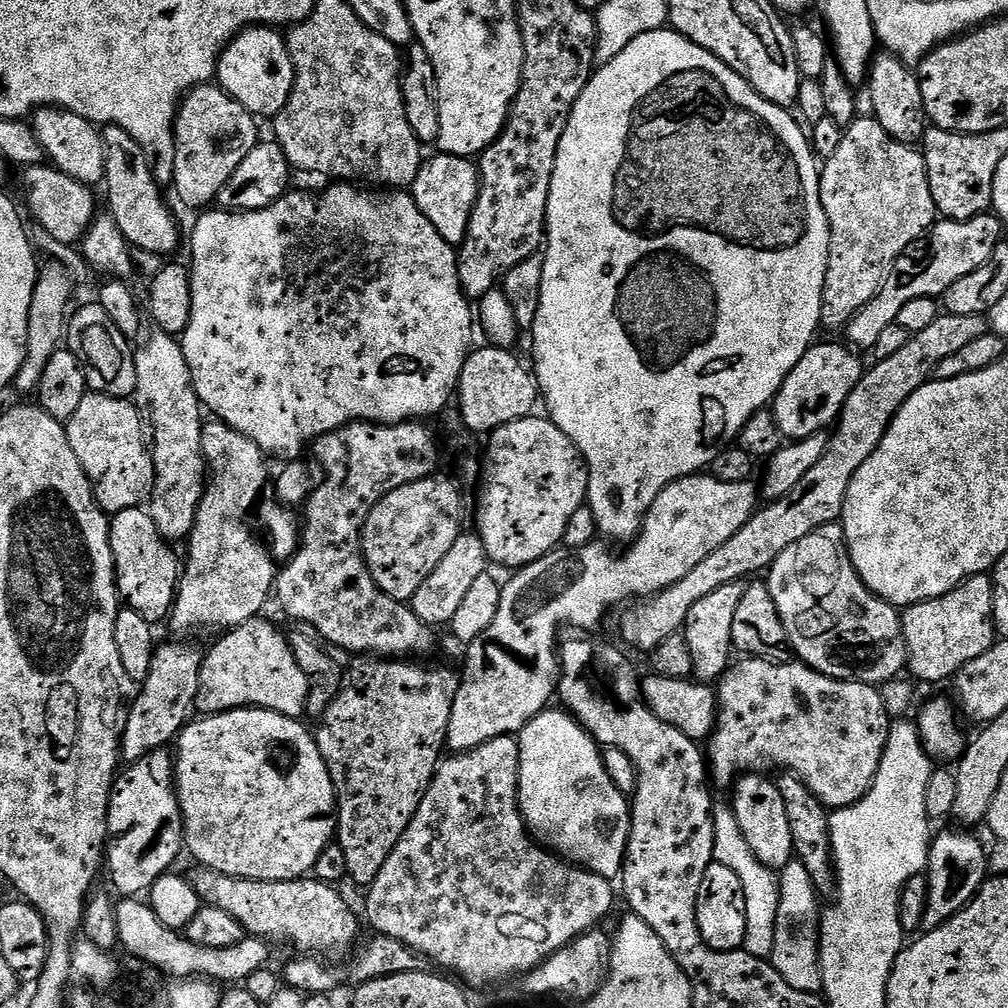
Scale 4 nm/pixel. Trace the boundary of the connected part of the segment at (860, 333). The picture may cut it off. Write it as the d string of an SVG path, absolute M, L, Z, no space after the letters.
M994 214L975 216L969 220L941 219L933 224L926 236L928 249L913 264L907 264L904 258L897 260L896 267L885 278L879 294L870 298L870 302L866 302L866 306L862 306L862 310L850 318L846 329L847 343L856 350L871 350L874 342L878 342L878 337L882 335L882 330L895 324L906 302L913 298L943 297L944 291L958 282L958 278L966 278L966 274L978 270L978 266L982 266L982 262L994 254L994 246L1001 243L1000 231L1000 219Z

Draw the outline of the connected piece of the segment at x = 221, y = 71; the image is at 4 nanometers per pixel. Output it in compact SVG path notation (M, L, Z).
M272 26L245 28L230 41L216 62L214 76L219 87L257 118L274 118L284 109L296 77L285 37L276 32L279 31Z

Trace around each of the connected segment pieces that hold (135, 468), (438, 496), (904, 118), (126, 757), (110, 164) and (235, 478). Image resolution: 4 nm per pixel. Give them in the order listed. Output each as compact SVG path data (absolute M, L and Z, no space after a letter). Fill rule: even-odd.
M86 394L78 402L78 410L66 421L74 458L82 462L82 470L92 484L97 504L105 513L115 514L127 508L139 508L149 499L154 482L154 466L146 429L140 424L140 415L131 399L103 394Z
M436 474L426 480L398 486L398 490L385 494L364 519L360 549L376 585L390 598L408 602L460 535L460 492L454 481L443 480L440 474Z
M881 51L873 56L872 65L868 67L868 100L872 103L871 115L894 138L903 144L919 145L923 141L928 115L922 102L922 86L919 75L909 65L903 64L891 52Z
M161 643L157 647L150 662L150 674L146 674L146 678L139 685L138 691L131 701L128 718L124 722L124 732L120 735L120 755L125 765L136 764L142 757L148 756L149 753L157 752L165 746L171 745L176 737L180 735L180 729L184 727L189 719L196 702L201 663L202 652L199 652L192 644Z
M113 124L103 129L104 142L104 178L103 187L108 187L107 211L114 218L118 230L128 239L133 249L141 248L144 252L153 252L164 256L180 244L180 228L168 209L168 204L156 193L154 169L144 152L126 130ZM153 184L153 185L152 185Z
M212 418L201 427L200 453L206 465L206 483L204 496L196 510L196 521L186 541L188 557L183 557L180 582L176 589L176 600L172 603L170 621L176 632L196 632L199 628L220 628L231 630L248 620L255 620L261 615L264 603L270 600L274 592L274 581L278 571L272 565L273 557L269 549L264 548L252 537L252 532L240 521L240 516L248 516L257 507L261 499L260 491L264 483L269 483L270 468L264 465L266 453L250 438L246 438L229 424Z

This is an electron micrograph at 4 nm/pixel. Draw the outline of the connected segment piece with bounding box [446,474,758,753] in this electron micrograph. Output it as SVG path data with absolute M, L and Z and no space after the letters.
M711 474L683 476L680 480L667 484L662 490L662 494L658 494L658 498L654 498L650 510L644 515L644 525L641 526L635 540L627 545L628 552L622 553L621 556L615 556L608 549L611 547L604 542L584 544L581 548L557 546L551 552L547 552L542 558L538 558L534 562L525 564L523 568L513 571L509 575L512 577L508 581L505 579L500 589L498 614L494 614L490 626L486 626L486 630L478 638L474 638L472 644L467 645L466 652L468 652L468 657L464 660L464 672L462 671L462 675L460 676L460 688L456 691L456 697L452 699L452 713L450 714L448 735L446 737L447 747L452 747L451 751L453 753L469 752L471 748L477 748L482 742L490 742L495 736L510 736L521 732L538 713L545 711L549 707L548 699L551 696L553 699L557 695L560 663L558 661L558 639L556 640L556 635L559 634L560 628L566 627L567 624L572 628L576 628L572 630L596 628L600 624L600 619L608 611L611 613L617 606L623 605L633 598L655 596L656 593L672 586L674 582L678 582L678 578L686 578L686 574L690 574L690 570L694 570L694 566L698 566L698 562L702 562L702 558L706 558L706 554L711 554L713 550L718 550L718 546L722 546L722 542L726 542L726 538L731 538L733 534L738 534L738 530L742 530L742 526L746 526L749 518L758 511L758 503L756 504L756 496L758 500L758 488L757 485L756 488L754 485L755 483L752 480L747 480L746 482L718 482L718 478L714 478Z

